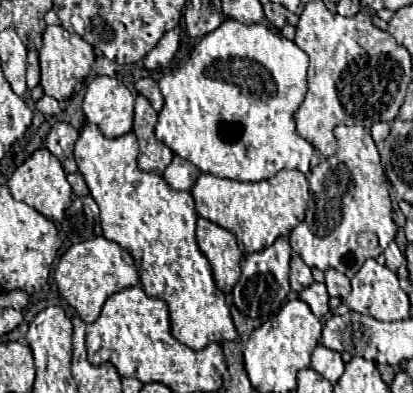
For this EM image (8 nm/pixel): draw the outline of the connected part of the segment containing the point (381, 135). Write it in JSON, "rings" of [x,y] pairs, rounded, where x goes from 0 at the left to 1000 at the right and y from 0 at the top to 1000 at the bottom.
{"rings":[[[927,308],[908,313],[908,318],[898,323],[898,344],[903,344],[903,359],[908,359],[908,364],[932,359],[932,349],[942,344],[942,313],[927,313]]]}

